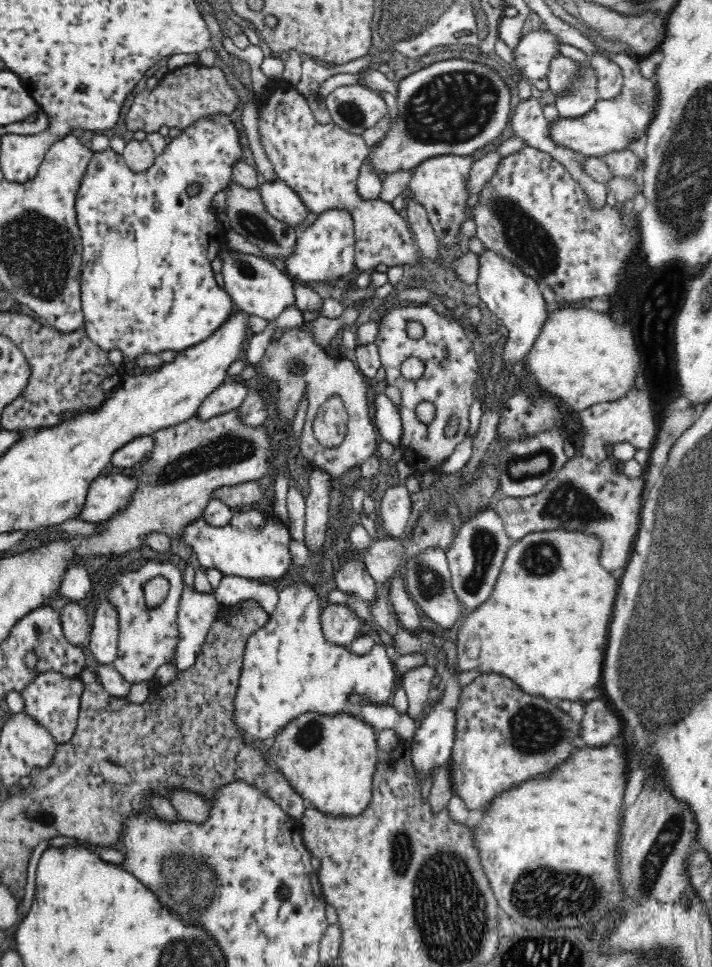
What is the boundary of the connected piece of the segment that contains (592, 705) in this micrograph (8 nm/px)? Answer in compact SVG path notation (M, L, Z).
M591 700L584 703L586 712L582 718L582 740L588 746L606 746L612 738L616 738L622 732L622 722L614 714L614 710L602 702L602 700Z

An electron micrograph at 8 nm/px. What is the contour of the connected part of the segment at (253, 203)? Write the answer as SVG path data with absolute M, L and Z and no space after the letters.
M232 180L226 186L224 192L226 192L228 197L226 198L225 216L234 232L256 245L266 258L273 259L277 263L283 260L284 257L294 254L294 248L296 248L298 240L294 226L290 226L270 216L266 207L264 207L264 203L262 203L260 192L257 189L245 188Z

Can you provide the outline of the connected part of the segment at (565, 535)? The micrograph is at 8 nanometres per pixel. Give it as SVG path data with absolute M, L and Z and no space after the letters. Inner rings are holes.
M548 530L542 532L531 532L523 539L513 541L508 549L505 561L503 562L500 574L498 575L494 590L478 608L466 613L462 618L462 624L457 633L456 658L458 659L458 671L478 671L480 673L496 672L509 680L514 681L520 689L531 695L540 695L548 701L570 700L580 701L580 696L586 690L592 690L594 686L600 684L602 676L602 662L604 662L604 652L606 652L606 640L608 640L608 624L616 600L616 590L618 582L610 574L609 570L604 570L599 563L599 552L602 543L595 534L591 532L578 532L576 530Z

